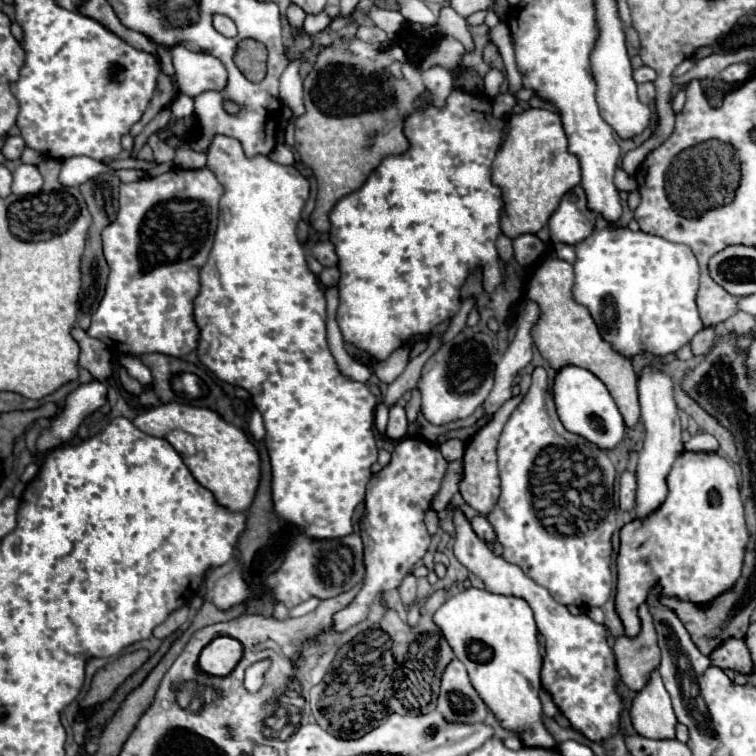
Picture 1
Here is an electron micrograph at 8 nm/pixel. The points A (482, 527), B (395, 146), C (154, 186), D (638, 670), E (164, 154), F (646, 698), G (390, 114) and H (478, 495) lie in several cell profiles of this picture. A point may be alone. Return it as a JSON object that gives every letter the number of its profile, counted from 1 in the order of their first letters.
{"A":1,"B":2,"C":3,"D":4,"E":5,"F":6,"G":2,"H":7}

